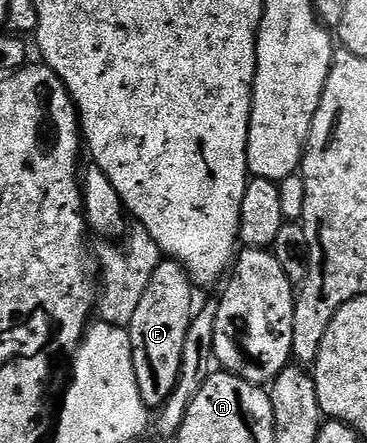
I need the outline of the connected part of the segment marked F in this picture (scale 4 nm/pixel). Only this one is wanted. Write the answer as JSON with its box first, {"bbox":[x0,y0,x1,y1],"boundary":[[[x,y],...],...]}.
{"bbox":[127,257,194,409],"boundary":[[[171,257],[165,258],[154,269],[138,309],[127,325],[138,393],[142,393],[142,401],[149,409],[158,409],[176,388],[182,365],[182,345],[186,345],[186,333],[194,314],[192,291],[194,284],[184,266]]]}

